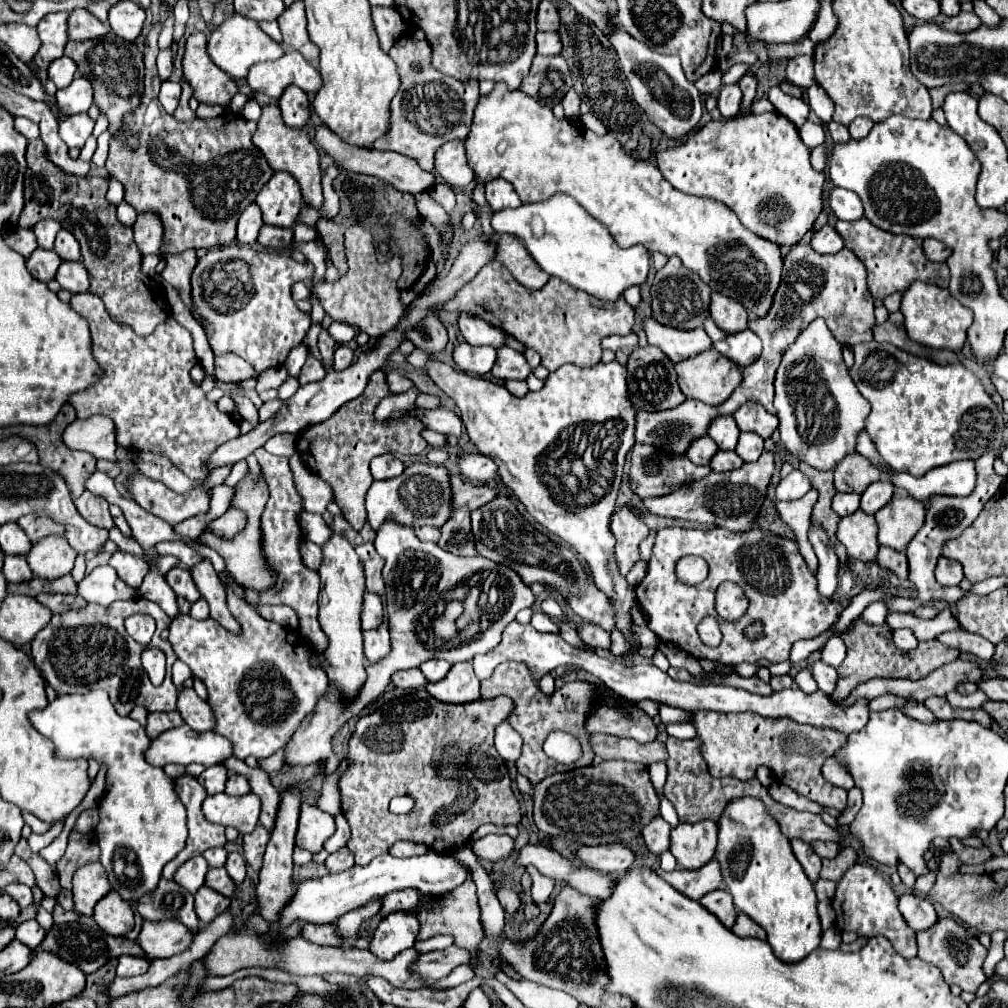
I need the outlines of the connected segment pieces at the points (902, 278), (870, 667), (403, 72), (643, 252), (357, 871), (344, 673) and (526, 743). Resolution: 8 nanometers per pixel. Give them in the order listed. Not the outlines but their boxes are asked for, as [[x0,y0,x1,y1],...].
[[835,217,949,299],[831,617,961,701],[373,37,479,171],[491,195,649,301],[247,851,471,933],[319,533,365,697],[481,661,599,785]]

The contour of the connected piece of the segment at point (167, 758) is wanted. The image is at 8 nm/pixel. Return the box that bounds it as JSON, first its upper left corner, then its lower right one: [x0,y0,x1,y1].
[145,725,233,767]

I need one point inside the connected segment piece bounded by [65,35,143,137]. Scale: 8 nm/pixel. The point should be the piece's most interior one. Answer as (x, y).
(117, 65)

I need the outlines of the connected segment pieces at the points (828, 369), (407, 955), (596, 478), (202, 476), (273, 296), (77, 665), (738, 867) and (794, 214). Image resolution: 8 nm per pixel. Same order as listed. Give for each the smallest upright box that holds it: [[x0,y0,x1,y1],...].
[[775,319,871,469],[205,933,475,991],[405,349,639,651],[69,291,239,481],[191,245,313,373],[31,597,177,717],[715,797,821,961],[657,111,825,245]]

